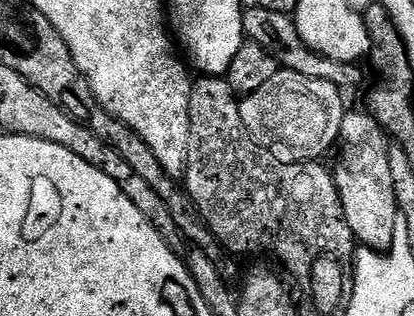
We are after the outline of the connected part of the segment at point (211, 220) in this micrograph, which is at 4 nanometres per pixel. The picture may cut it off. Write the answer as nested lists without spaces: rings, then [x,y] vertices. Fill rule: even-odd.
[[[203,78],[192,83],[187,115],[191,123],[191,147],[189,163],[185,169],[188,184],[185,191],[195,203],[195,210],[203,223],[232,257],[255,256],[264,248],[265,251],[272,252],[285,267],[291,268],[296,278],[305,276],[309,267],[326,256],[342,266],[346,265],[343,252],[347,252],[347,244],[357,244],[357,241],[345,222],[334,175],[330,171],[323,172],[322,163],[319,162],[266,164],[260,149],[251,143],[243,130],[239,105],[240,101],[227,88],[226,83],[208,82]]]

